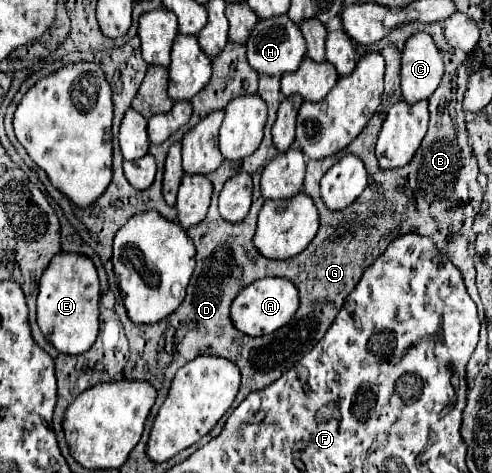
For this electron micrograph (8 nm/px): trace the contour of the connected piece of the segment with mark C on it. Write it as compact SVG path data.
M426 32L412 34L400 52L400 88L408 104L428 98L444 74L442 52Z

